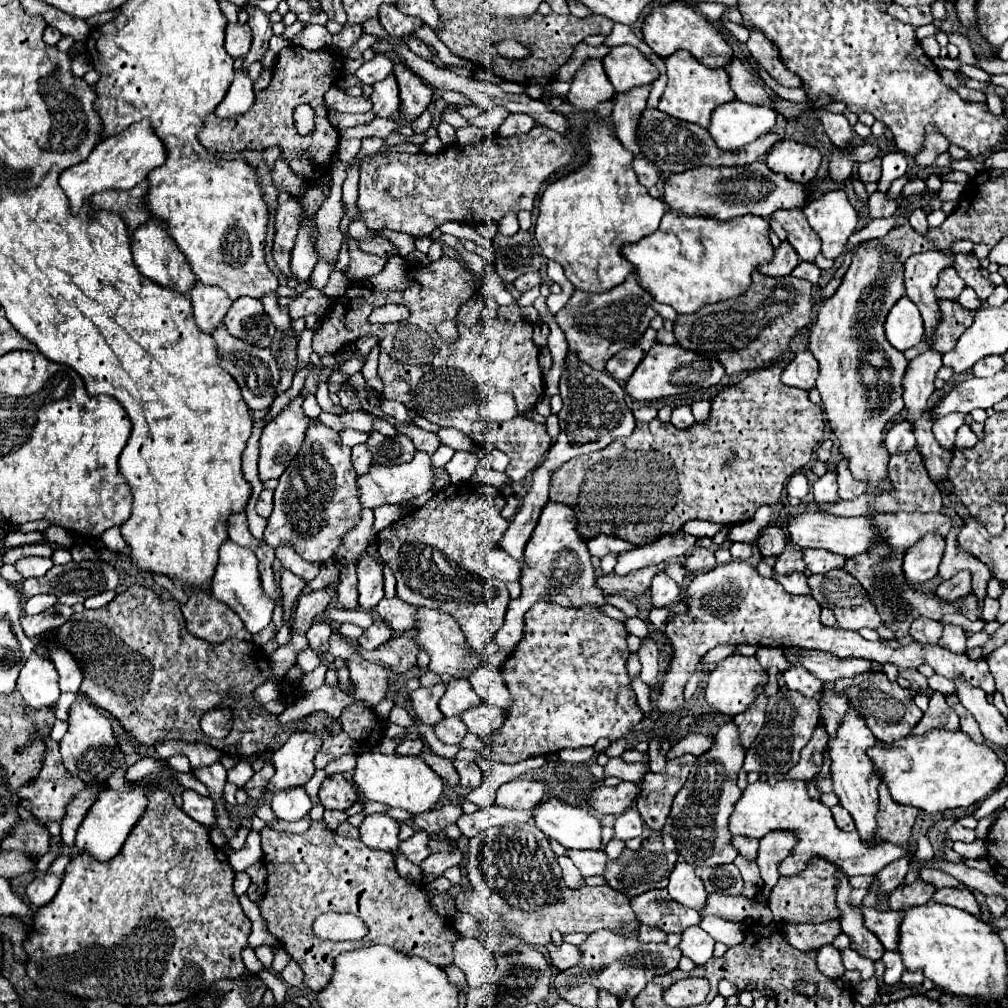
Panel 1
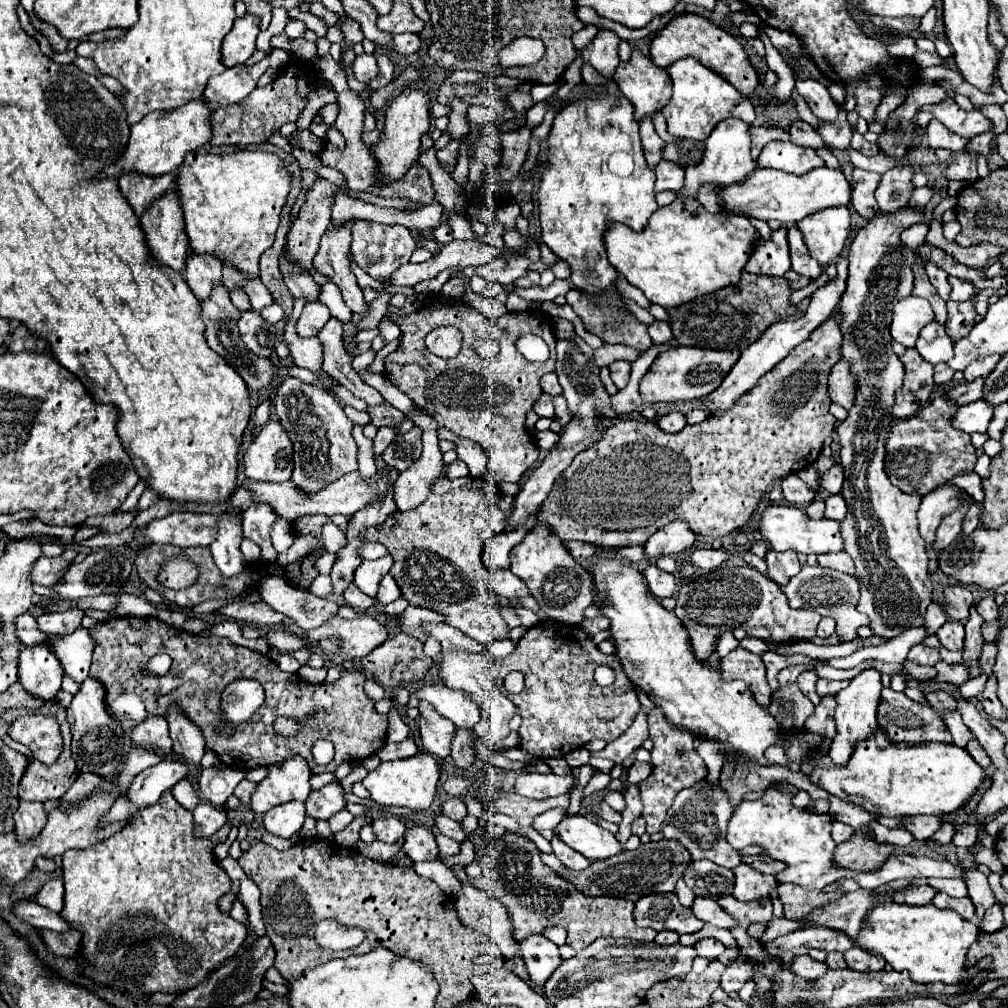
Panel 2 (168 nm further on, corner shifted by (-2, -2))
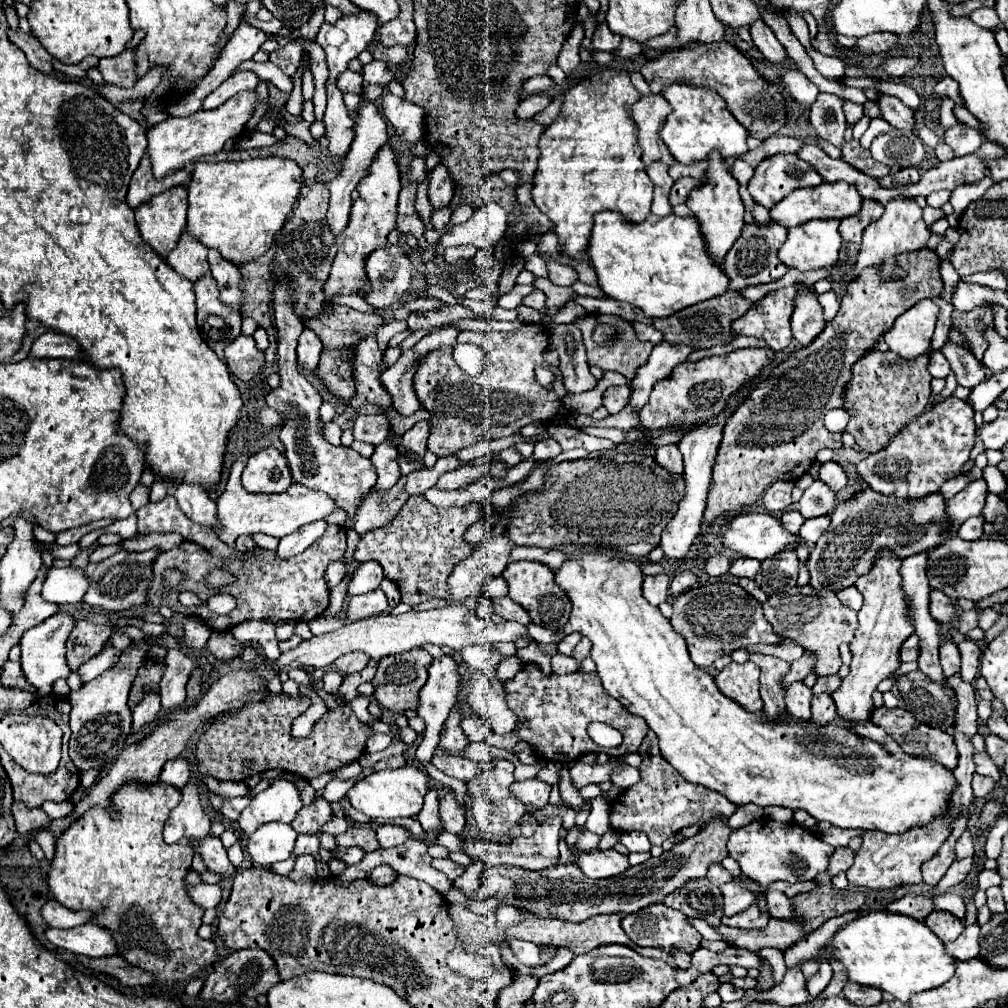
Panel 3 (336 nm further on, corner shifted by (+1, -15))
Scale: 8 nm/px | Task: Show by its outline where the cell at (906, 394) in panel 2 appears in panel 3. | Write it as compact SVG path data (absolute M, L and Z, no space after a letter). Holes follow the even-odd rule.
M872 350L868 356L860 358L852 366L852 388L848 388L848 410L854 408L858 416L850 418L846 432L856 438L856 444L874 454L882 450L906 424L916 420L930 402L930 372L928 372L928 356L922 354L918 358L906 360L894 352Z

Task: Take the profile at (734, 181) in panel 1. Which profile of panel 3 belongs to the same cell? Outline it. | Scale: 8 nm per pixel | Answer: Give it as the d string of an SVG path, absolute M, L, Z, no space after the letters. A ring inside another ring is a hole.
M824 182L816 188L804 188L804 190L800 188L796 192L790 192L784 200L780 200L780 204L776 204L770 210L770 218L776 220L778 224L784 224L786 228L792 228L792 226L800 226L814 218L842 220L842 218L858 214L860 208L862 208L862 196L858 194L856 188L852 188L846 182Z

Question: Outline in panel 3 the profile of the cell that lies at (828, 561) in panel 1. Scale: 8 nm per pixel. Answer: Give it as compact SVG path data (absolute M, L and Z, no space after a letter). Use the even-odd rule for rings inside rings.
M852 586L852 588L846 588L846 590L840 590L840 594L838 594L838 598L840 598L840 602L844 604L844 606L848 606L848 608L852 608L852 610L860 610L862 608L862 604L864 604L864 598L860 596L860 592Z

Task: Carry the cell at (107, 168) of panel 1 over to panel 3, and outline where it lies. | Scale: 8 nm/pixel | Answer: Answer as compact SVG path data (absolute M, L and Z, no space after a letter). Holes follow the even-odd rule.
M244 90L232 96L228 102L224 102L216 110L198 110L192 116L186 118L168 118L160 124L156 124L148 132L148 154L152 160L154 176L162 178L170 170L180 170L188 166L194 158L216 154L220 152L228 142L238 138L246 126L246 122L252 118L258 106L256 90Z

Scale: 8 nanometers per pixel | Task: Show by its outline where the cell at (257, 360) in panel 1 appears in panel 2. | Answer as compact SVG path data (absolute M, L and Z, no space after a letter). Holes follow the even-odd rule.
M215 287L215 291L211 293L211 299L207 299L207 301L201 303L201 309L203 309L201 319L203 319L205 325L207 325L205 333L207 333L207 343L209 343L209 347L211 347L215 353L219 353L219 355L241 375L241 379L247 383L247 389L249 389L251 393L259 393L259 391L267 389L267 387L271 385L273 377L275 377L275 365L271 363L269 357L259 357L259 355L255 355L253 351L249 351L249 349L243 345L243 341L239 339L239 333L235 331L235 319L239 317L239 311L231 305L231 301L229 301L229 291L227 291L225 287Z

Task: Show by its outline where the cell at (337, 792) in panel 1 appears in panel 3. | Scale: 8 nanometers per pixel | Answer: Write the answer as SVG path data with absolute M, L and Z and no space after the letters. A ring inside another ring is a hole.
M314 798L310 806L302 806L296 820L290 824L298 834L316 834L324 822L328 822L334 816L332 806L322 798Z

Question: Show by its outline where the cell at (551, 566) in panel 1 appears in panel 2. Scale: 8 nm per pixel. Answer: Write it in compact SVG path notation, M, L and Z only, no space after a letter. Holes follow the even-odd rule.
M537 525L525 539L511 551L511 567L519 579L525 581L529 593L541 607L551 607L551 619L561 623L579 625L585 617L583 611L597 599L595 581L591 573L581 567L565 543L547 525Z

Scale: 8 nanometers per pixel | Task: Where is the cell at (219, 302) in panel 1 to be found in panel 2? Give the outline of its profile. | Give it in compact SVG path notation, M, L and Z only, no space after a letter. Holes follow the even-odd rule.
M191 253L187 257L185 267L185 283L195 293L199 301L209 299L211 291L217 285L223 285L221 281L221 263L217 259L211 259L211 255L195 255Z

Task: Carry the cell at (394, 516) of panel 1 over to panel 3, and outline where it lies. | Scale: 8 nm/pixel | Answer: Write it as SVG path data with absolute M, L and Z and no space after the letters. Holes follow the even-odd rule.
M364 562L356 570L352 582L348 584L348 594L354 596L354 594L372 592L372 590L376 590L380 586L382 578L384 578L384 570L376 562Z

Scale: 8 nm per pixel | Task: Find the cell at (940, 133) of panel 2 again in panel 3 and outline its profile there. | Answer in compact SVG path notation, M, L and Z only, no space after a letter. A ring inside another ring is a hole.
M956 124L954 128L946 130L944 142L956 152L956 156L966 156L966 154L972 154L980 148L982 136L974 128L968 128L964 124Z

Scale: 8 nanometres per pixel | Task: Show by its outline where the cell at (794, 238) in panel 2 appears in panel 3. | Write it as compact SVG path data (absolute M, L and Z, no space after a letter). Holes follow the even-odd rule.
M800 284L800 300L792 314L792 336L802 346L808 346L822 330L826 322L822 318L822 306L818 304L816 294L810 292L806 284Z

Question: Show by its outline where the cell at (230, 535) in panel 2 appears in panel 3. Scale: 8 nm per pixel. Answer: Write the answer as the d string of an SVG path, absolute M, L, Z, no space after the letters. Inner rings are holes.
M178 484L174 498L180 510L196 524L216 528L216 502L198 484Z

